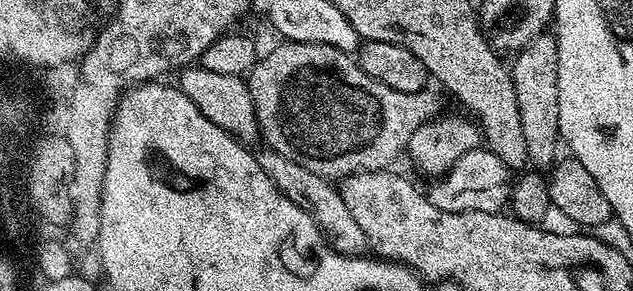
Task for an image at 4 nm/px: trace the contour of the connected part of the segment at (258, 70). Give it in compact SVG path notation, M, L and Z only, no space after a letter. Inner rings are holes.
M286 41L280 44L256 62L247 79L259 122L259 135L270 150L289 157L289 161L297 161L297 165L305 165L309 173L317 173L322 179L342 181L348 175L390 168L391 162L404 154L409 137L417 133L420 125L440 114L439 99L431 89L397 93L397 89L373 81L348 52L333 45Z

